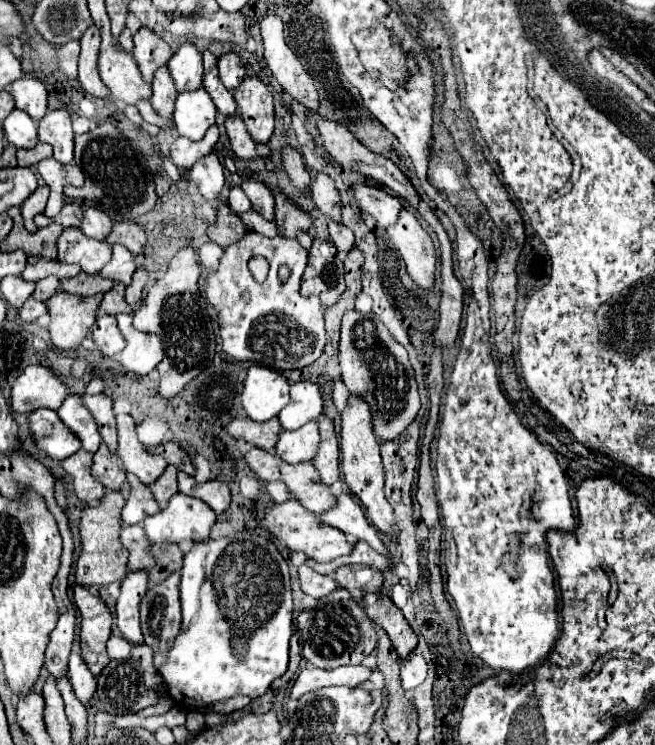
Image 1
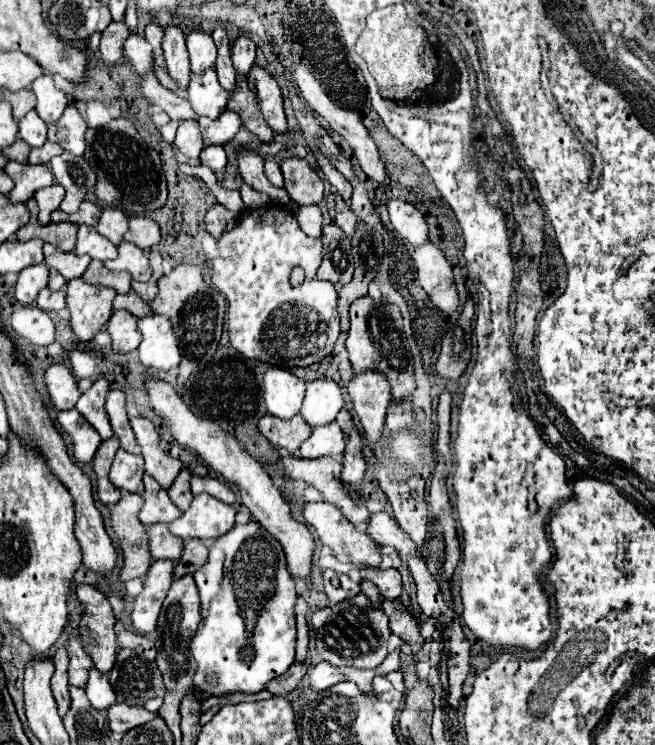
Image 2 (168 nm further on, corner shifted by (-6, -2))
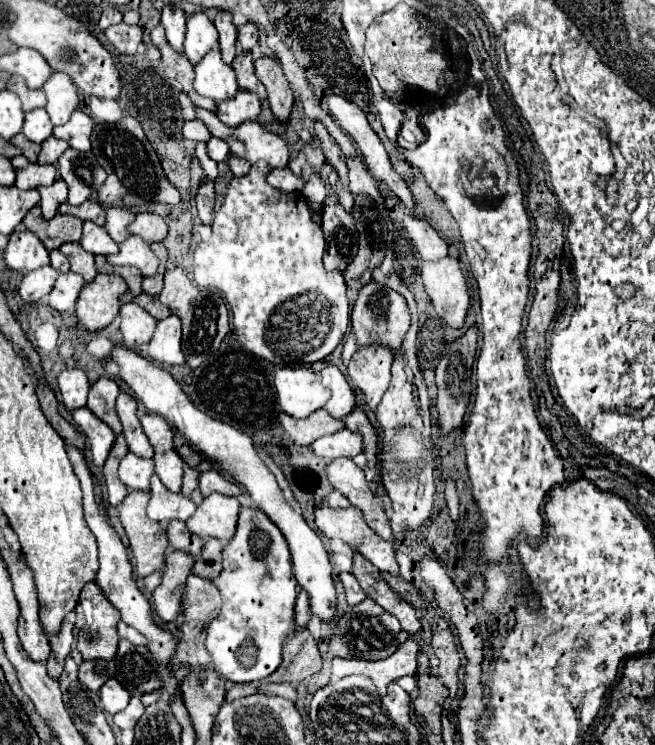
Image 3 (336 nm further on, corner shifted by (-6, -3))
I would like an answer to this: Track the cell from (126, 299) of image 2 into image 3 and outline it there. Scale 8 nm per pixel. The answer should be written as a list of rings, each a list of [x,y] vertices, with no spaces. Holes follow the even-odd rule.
[[[142,294],[142,296],[132,298],[132,302],[138,302],[146,312],[150,312],[150,314],[152,314],[154,318],[158,318],[158,320],[162,320],[162,318],[168,316],[168,308],[166,308],[158,298],[154,298],[154,296]]]

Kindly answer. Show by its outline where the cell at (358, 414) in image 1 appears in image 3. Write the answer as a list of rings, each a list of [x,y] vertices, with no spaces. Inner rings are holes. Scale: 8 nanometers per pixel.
[[[370,344],[366,348],[358,348],[348,364],[348,376],[354,388],[364,394],[370,410],[380,404],[380,398],[390,384],[392,360],[394,356],[388,346]]]

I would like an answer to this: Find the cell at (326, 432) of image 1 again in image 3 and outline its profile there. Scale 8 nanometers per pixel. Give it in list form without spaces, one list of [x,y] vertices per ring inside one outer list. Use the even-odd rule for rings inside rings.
[[[356,408],[354,412],[350,412],[344,418],[344,424],[348,430],[356,430],[364,436],[364,444],[366,444],[366,458],[368,458],[368,466],[376,466],[376,454],[378,454],[378,430],[376,426],[368,420],[366,412],[362,408]]]

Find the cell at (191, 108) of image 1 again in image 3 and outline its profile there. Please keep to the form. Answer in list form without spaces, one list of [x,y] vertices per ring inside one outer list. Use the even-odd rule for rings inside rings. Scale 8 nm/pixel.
[[[220,50],[208,52],[198,64],[196,64],[196,78],[194,78],[194,88],[206,96],[212,98],[216,104],[220,100],[232,98],[238,92],[236,84],[236,72],[232,66],[228,66],[222,60]]]

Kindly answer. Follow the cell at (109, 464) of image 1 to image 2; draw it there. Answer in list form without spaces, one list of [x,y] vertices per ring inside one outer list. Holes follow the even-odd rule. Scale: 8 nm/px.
[[[118,449],[116,457],[112,461],[112,467],[110,467],[110,481],[120,491],[142,495],[142,491],[144,491],[142,465],[144,465],[144,461],[138,455],[130,455],[124,449]]]

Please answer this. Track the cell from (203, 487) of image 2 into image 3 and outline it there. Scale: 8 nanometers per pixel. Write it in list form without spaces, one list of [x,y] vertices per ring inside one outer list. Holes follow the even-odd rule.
[[[216,468],[200,474],[200,490],[204,496],[210,496],[212,492],[220,492],[226,496],[240,496],[242,494],[242,488],[236,482],[224,478]]]

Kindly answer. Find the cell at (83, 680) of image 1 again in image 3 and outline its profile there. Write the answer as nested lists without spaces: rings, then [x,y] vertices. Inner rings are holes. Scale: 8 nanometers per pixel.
[[[116,678],[108,680],[108,682],[100,688],[100,700],[102,700],[104,710],[106,710],[108,714],[118,714],[120,710],[124,710],[124,708],[128,706],[130,698],[132,698],[132,694],[130,694]]]

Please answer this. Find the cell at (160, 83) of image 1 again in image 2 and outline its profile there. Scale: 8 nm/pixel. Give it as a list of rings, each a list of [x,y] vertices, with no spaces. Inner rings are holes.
[[[168,27],[164,31],[164,59],[166,59],[166,69],[168,75],[176,81],[178,91],[188,89],[190,81],[190,63],[188,63],[188,53],[186,53],[186,37],[178,27]]]

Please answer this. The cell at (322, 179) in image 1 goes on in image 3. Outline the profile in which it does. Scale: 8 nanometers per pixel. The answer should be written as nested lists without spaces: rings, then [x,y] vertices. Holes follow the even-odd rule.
[[[316,122],[316,136],[320,138],[322,142],[322,148],[324,148],[324,154],[326,154],[326,160],[332,164],[332,168],[338,172],[340,180],[344,184],[348,184],[348,168],[346,168],[346,158],[340,150],[340,146],[336,144],[336,140],[328,134],[328,130],[324,128],[322,122]]]

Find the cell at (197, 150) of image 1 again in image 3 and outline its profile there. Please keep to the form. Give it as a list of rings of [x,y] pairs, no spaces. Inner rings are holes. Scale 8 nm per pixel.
[[[238,90],[234,98],[224,100],[224,102],[218,104],[216,116],[224,124],[234,126],[234,124],[240,124],[244,120],[256,120],[260,110],[262,110],[262,104],[260,104],[258,94],[248,92],[248,90]]]

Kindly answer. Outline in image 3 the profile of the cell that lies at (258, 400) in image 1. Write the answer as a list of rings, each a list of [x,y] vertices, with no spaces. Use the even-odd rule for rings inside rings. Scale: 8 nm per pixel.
[[[280,368],[274,374],[276,378],[276,392],[278,392],[278,404],[282,410],[294,418],[306,418],[312,412],[324,408],[326,400],[330,398],[330,390],[322,386],[320,374],[314,374],[310,368]]]

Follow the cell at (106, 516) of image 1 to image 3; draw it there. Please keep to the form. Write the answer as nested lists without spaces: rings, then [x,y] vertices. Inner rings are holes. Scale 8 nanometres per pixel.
[[[132,490],[120,504],[120,520],[130,538],[136,558],[138,576],[148,576],[166,566],[168,534],[164,524],[154,522],[146,514],[150,494]]]

